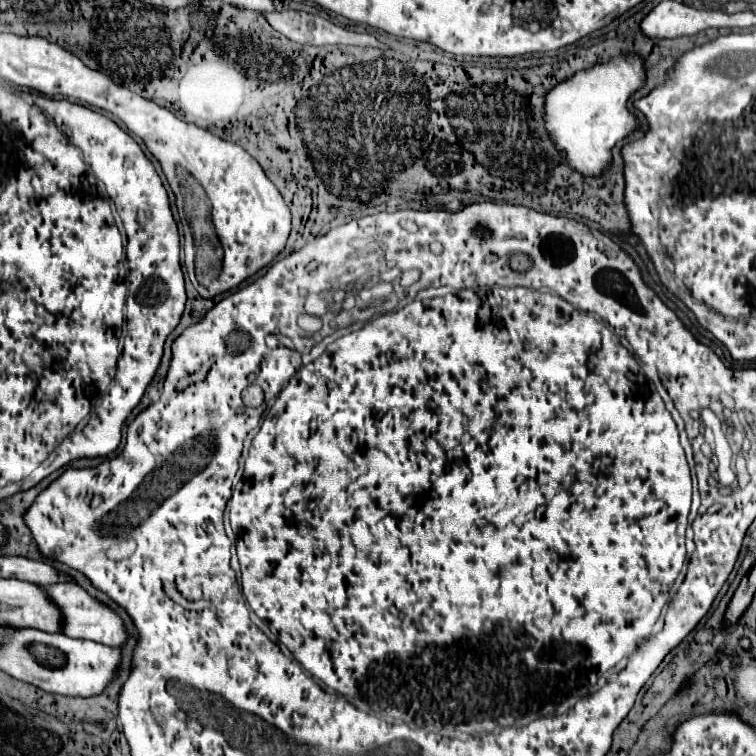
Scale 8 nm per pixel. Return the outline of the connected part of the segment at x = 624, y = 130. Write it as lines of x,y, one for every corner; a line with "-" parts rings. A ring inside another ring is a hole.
622,55
612,59
606,65
596,65
592,69
580,71
574,77
566,79
564,83
556,85
548,95
546,95
546,131
556,141
556,147
564,153
568,153
568,163
584,173
584,175
600,175
608,163
610,163
610,151
616,145
616,141
624,139
636,129
636,119
634,115
626,109
628,97
644,83
644,63
638,55

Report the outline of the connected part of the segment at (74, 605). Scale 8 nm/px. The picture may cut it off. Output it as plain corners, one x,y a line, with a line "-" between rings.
58,583
58,585
48,585
44,587
44,591
60,605
60,609
64,611
64,635
68,637
76,637
76,639
88,639
88,641
96,641
108,647
122,647
128,639
126,627
122,617
108,605
104,605
102,601
94,599
92,595
88,595
82,587
78,587
76,583

